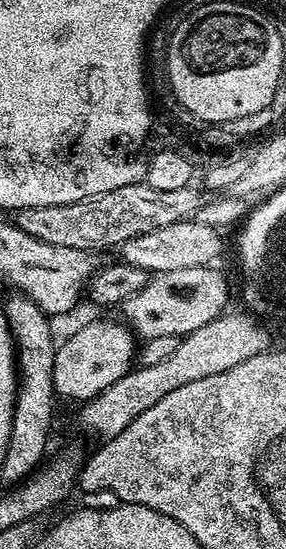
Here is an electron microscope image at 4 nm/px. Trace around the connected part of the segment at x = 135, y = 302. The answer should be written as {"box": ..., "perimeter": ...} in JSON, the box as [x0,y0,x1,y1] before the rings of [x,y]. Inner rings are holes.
{"box":[121,265,231,339],"perimeter":[[[211,265],[181,267],[181,271],[165,271],[154,274],[137,295],[123,302],[121,312],[124,318],[131,317],[134,332],[143,339],[157,339],[157,335],[184,337],[187,333],[205,327],[217,319],[228,308],[231,285],[221,270]]]}

